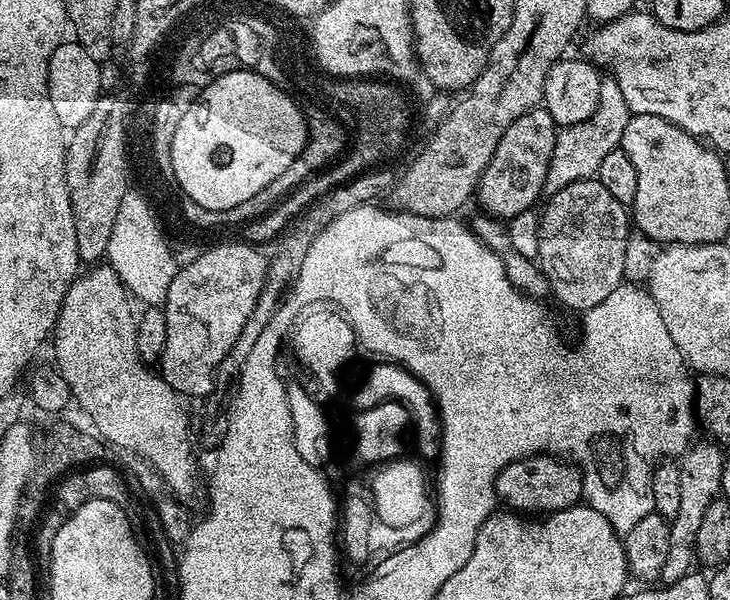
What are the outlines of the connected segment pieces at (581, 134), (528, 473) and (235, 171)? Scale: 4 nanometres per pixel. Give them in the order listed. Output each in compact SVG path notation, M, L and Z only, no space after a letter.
M611 78L601 79L596 112L590 114L586 122L570 124L557 131L554 154L550 158L550 166L544 183L544 192L551 194L570 186L570 182L575 180L593 179L598 166L602 166L603 160L606 159L606 154L620 147L629 115L626 98L622 98L622 88L618 86L618 82Z
M537 454L527 460L507 464L496 476L499 503L505 504L508 507L505 509L516 514L551 514L577 507L582 500L582 484L577 469L567 466L572 467L547 454Z
M235 70L216 77L197 95L182 122L178 122L178 130L174 130L170 172L176 175L175 183L187 199L208 210L226 211L242 206L258 190L266 190L300 156L308 143L308 126L305 113L288 97L289 93L256 70Z

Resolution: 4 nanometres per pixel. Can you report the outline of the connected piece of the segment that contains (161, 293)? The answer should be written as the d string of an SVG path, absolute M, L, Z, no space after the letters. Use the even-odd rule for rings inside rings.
M140 196L124 199L124 208L118 208L118 213L120 220L114 221L114 234L110 234L107 263L112 265L129 293L137 301L141 300L141 305L163 305L176 271L172 268L172 260L168 260L168 252L164 252L164 244L160 244L160 232L150 226L148 208Z

